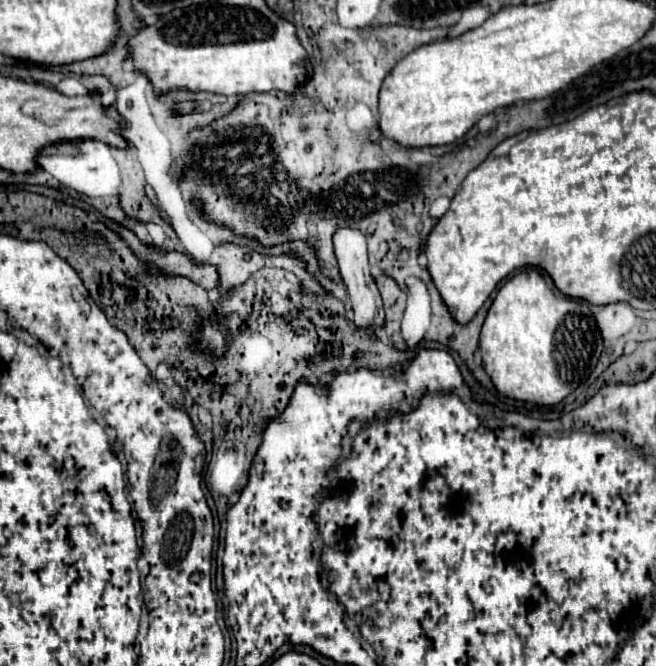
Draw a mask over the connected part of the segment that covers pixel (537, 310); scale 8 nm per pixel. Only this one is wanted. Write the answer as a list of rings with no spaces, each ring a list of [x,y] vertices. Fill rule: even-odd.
[[[537,268],[511,276],[497,292],[481,328],[479,350],[495,388],[515,400],[557,404],[595,368],[603,348],[589,302],[555,294]]]

